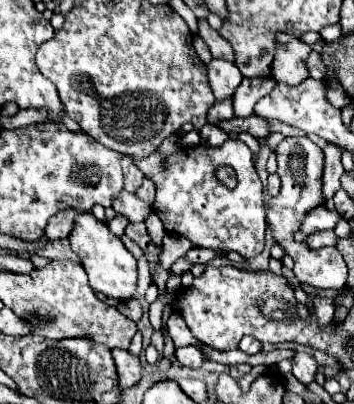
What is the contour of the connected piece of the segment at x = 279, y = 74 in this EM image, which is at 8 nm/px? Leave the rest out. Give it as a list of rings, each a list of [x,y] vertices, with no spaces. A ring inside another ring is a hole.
[[[279,33],[277,53],[273,61],[273,77],[279,83],[287,85],[301,85],[309,77],[307,57],[311,53],[311,45],[303,43],[295,37],[285,37]]]

